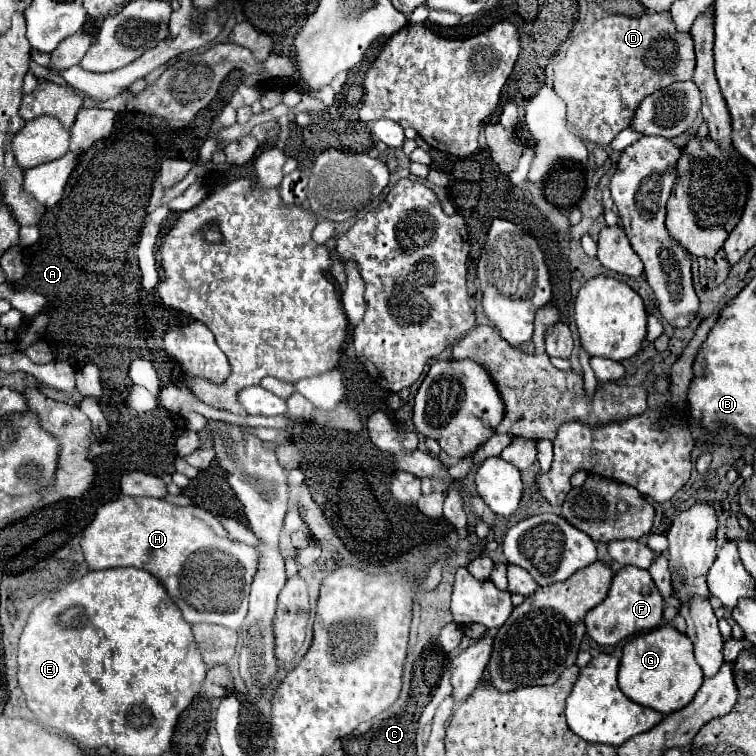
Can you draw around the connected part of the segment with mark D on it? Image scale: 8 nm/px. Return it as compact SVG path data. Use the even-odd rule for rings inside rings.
M646 14L640 18L606 16L596 20L586 32L578 34L570 44L566 56L554 66L554 90L566 102L567 120L580 136L600 146L608 146L616 134L630 126L632 114L640 100L680 80L692 80L696 60L694 42L690 34L680 34L670 14Z

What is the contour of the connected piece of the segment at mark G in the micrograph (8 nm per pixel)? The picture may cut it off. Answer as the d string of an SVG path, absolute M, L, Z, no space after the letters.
M662 624L652 632L636 636L624 646L618 684L632 702L660 714L670 714L684 708L694 698L696 690L702 686L702 670L694 658L688 636L680 634L670 624Z

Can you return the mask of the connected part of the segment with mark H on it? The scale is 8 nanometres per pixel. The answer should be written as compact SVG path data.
M124 496L98 508L94 520L84 528L80 546L84 560L92 570L134 566L150 572L166 588L170 598L174 598L174 604L180 608L186 622L214 622L238 630L248 612L250 582L256 574L258 556L252 546L230 540L220 524L214 514L200 506L174 506L158 498Z

